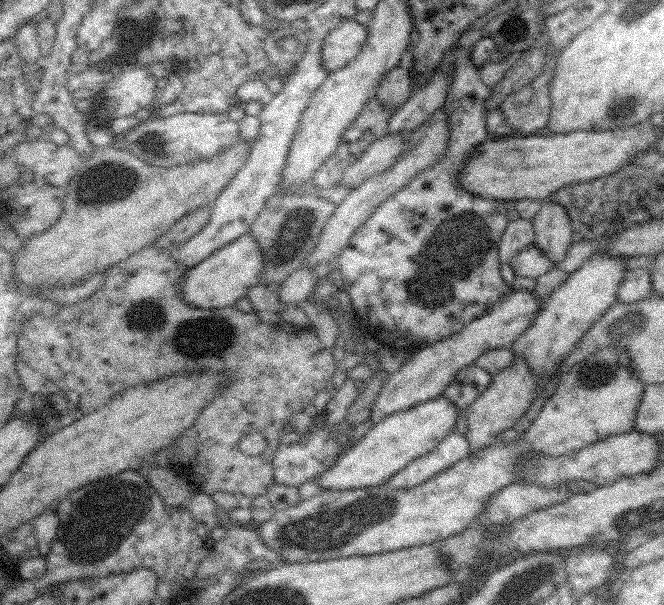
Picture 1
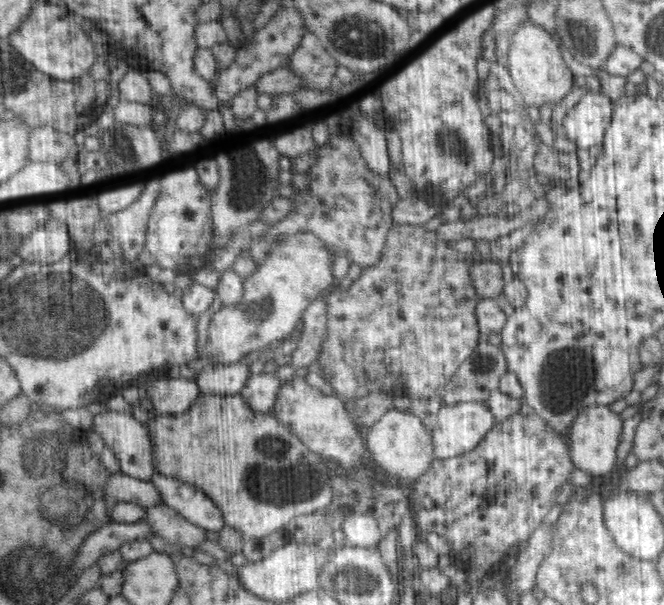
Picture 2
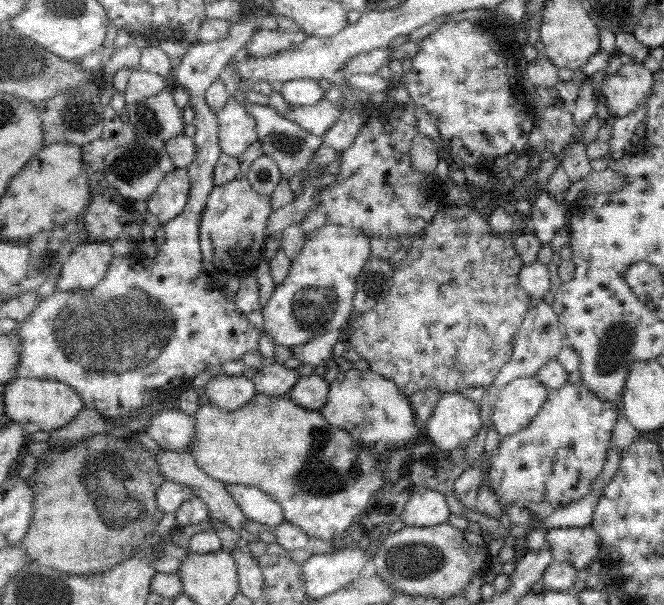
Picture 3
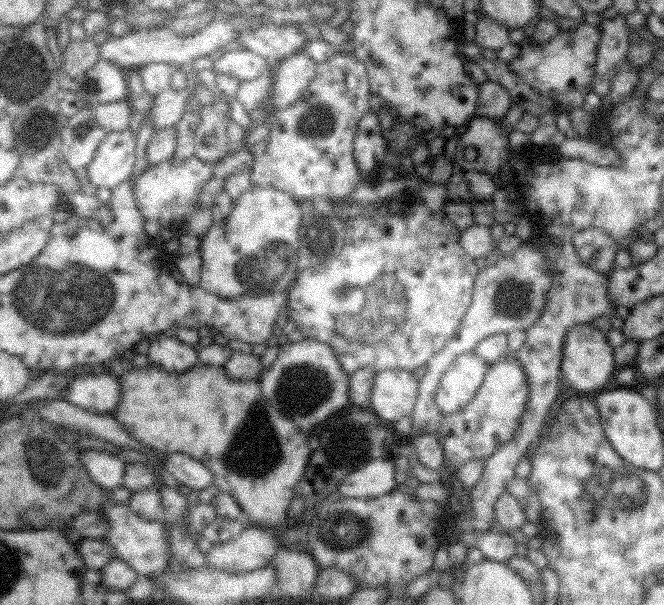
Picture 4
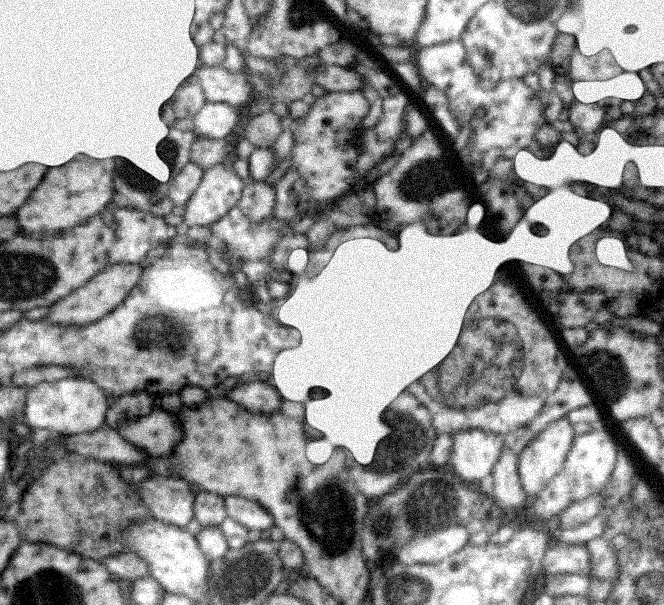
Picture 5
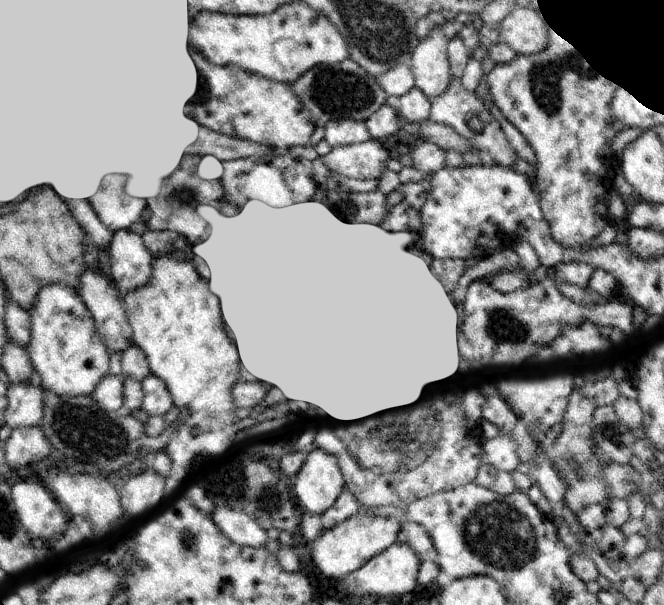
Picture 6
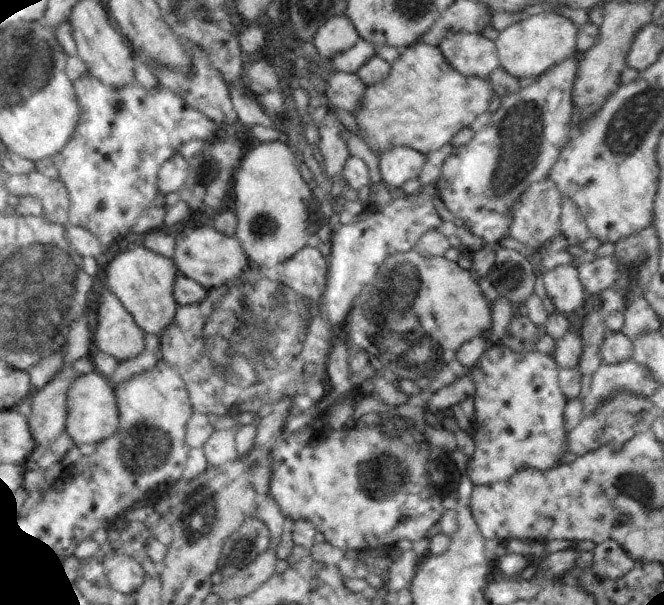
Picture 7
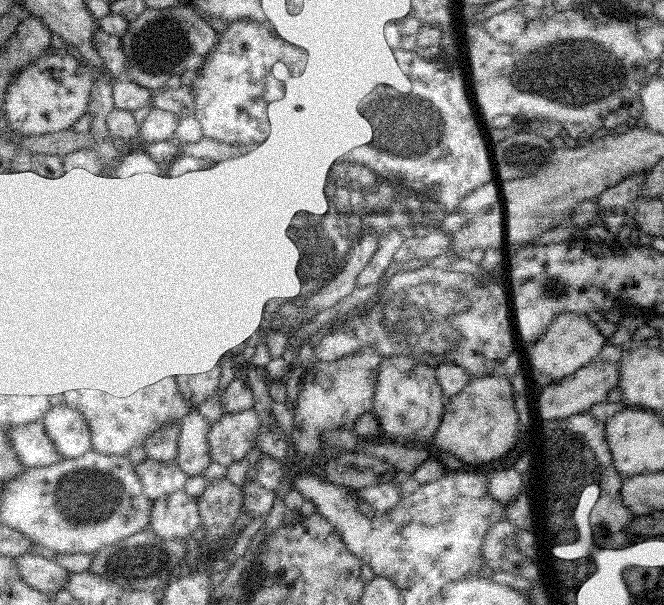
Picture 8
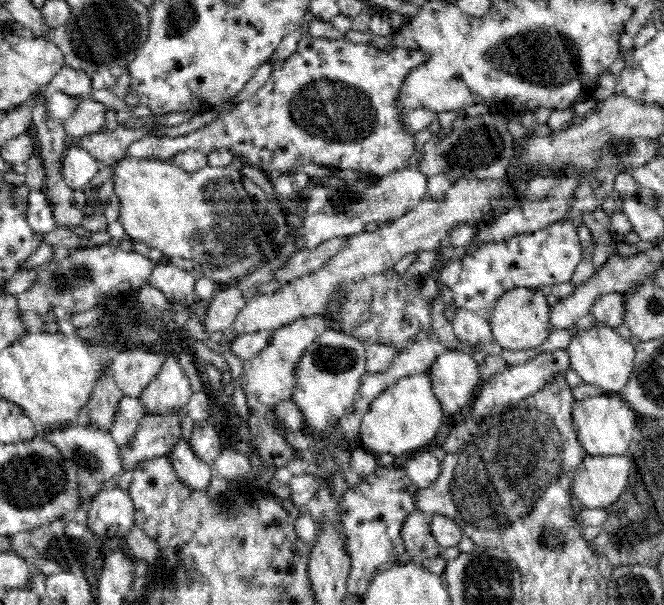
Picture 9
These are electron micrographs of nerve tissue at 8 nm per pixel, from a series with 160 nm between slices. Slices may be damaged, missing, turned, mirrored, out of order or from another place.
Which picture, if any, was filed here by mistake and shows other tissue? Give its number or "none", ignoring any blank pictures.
1

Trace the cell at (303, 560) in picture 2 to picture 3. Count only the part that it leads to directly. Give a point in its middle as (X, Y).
(324, 574)

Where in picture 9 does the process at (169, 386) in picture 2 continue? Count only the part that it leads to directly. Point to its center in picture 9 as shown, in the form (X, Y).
(134, 369)

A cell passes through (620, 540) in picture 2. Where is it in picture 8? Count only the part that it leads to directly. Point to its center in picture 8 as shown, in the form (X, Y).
(642, 443)

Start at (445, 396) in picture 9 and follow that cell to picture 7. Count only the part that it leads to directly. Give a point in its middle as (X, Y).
(118, 335)

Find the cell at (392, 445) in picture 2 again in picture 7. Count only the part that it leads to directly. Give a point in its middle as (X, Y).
(205, 256)

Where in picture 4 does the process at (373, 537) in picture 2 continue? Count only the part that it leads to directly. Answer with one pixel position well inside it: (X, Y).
(378, 478)

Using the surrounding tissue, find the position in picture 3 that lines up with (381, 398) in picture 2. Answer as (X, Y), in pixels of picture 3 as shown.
(444, 380)

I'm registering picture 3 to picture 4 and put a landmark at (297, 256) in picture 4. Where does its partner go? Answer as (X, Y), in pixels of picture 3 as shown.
(347, 284)

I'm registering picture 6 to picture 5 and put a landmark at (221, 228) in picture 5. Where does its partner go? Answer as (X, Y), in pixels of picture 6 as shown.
(343, 195)

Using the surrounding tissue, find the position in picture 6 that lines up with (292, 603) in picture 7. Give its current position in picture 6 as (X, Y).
(655, 367)

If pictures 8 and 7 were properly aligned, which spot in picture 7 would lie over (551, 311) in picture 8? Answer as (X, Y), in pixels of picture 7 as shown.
(140, 433)

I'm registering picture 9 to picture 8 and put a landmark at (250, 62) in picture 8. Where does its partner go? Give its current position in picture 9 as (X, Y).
(198, 51)

